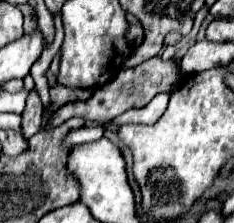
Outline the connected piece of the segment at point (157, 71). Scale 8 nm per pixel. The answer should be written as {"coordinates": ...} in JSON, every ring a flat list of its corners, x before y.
{"coordinates":[[155,56,151,60,145,60,145,64,121,70,111,82,107,82,99,90,95,90,93,96,89,98,89,102,69,102,69,106,63,106,61,110,57,110,57,114,51,114,51,116,49,116,49,112,45,112,43,128,55,128,73,116,81,116,85,120,95,120,101,124,111,122,115,116,119,116,131,108,143,108,145,104,151,102,153,96,157,96,161,92,171,92,171,86,177,82,177,78,179,78,177,64,173,60,161,60,159,56]]}

